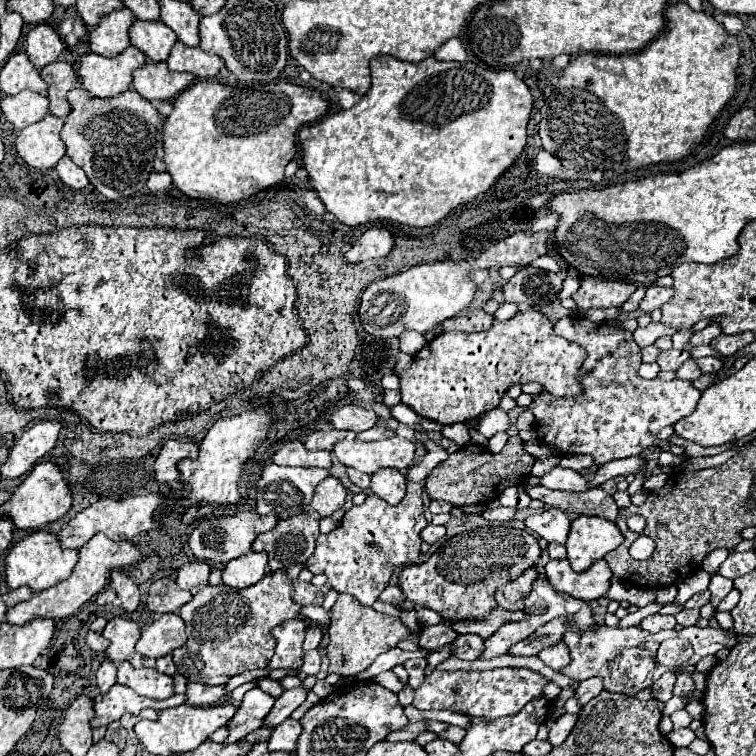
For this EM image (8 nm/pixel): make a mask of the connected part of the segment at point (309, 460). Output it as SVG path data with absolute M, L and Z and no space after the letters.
M300 441L284 443L274 455L272 463L288 465L288 467L322 467L330 469L330 451L308 451Z

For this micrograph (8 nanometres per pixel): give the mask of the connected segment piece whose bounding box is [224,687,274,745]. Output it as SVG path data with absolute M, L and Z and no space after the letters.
M254 687L252 691L248 691L244 695L244 701L238 707L236 715L226 725L230 733L228 733L228 737L226 737L224 743L226 745L234 743L234 741L246 737L250 731L262 727L262 721L270 713L272 705L274 705L274 697L270 697L268 693L260 691L258 687Z

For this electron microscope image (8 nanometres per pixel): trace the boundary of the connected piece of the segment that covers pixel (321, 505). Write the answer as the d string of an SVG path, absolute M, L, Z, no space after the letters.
M326 477L324 481L318 483L312 503L306 507L306 511L318 511L322 517L326 517L340 509L344 505L344 499L346 499L344 485L334 477Z

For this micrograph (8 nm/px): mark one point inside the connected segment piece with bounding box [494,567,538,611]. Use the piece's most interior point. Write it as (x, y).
(509, 597)

